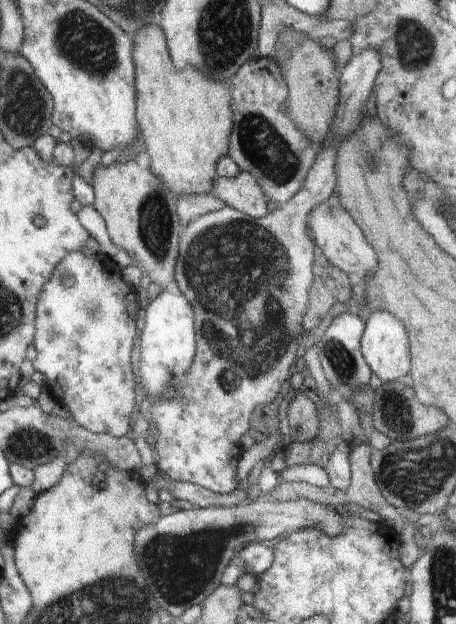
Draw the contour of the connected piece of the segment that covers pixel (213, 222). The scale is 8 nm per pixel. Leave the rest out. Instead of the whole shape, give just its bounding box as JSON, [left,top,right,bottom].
[151,48,382,494]

